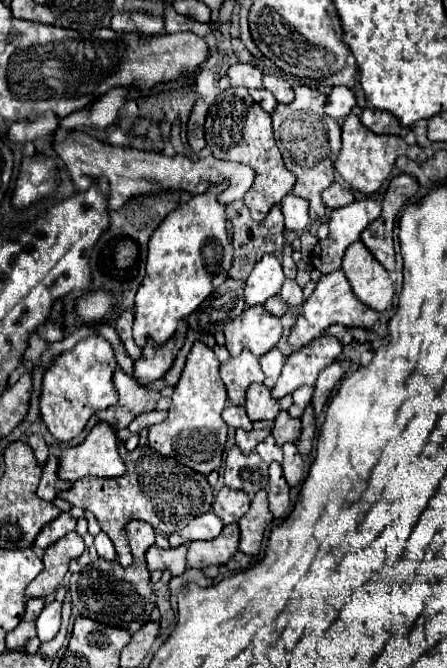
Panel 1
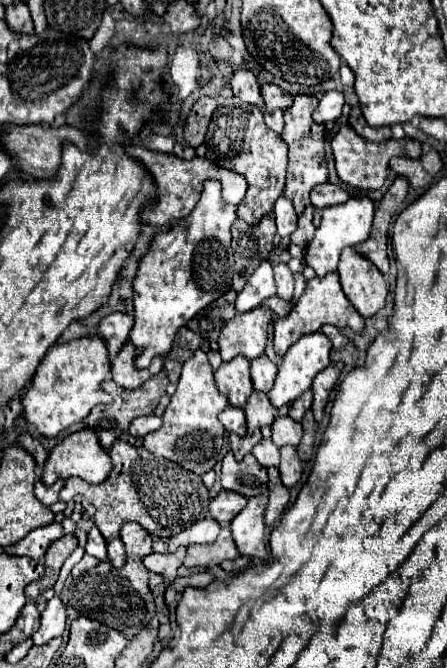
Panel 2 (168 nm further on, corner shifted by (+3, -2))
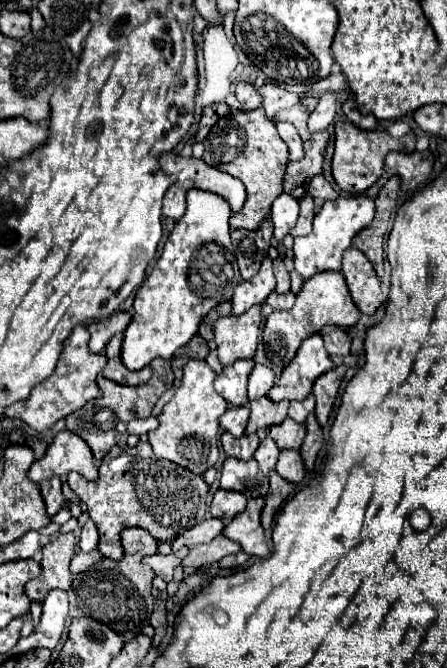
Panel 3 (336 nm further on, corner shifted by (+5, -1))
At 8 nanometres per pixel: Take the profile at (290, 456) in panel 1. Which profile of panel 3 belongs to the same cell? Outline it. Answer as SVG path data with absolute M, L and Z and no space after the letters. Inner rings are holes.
M293 449L281 451L279 461L277 461L277 473L285 481L301 483L303 477L305 477L305 465L303 465L303 459L301 459L299 451L293 451Z

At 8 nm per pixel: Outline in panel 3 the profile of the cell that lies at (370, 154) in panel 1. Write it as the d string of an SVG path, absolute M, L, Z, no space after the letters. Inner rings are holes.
M343 121L335 125L335 155L333 155L333 179L347 193L361 193L369 189L383 171L383 161L389 151L403 149L399 139L393 139L387 131L363 131L357 125Z

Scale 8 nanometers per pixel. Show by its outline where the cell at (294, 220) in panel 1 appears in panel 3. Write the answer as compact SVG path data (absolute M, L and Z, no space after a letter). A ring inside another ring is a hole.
M281 193L271 207L271 221L275 225L275 239L283 241L283 237L295 227L299 217L299 203L287 193Z

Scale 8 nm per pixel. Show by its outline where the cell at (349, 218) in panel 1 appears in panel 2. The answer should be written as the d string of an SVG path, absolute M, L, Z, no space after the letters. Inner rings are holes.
M351 196L345 204L327 206L323 210L321 226L317 228L315 238L307 244L307 250L305 250L305 262L317 272L317 276L325 276L327 272L337 270L337 262L345 246L355 246L355 244L365 242L371 230L373 212L375 212L375 204L367 196Z

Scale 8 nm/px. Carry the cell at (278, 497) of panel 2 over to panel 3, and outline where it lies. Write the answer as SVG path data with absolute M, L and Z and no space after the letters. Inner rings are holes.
M271 471L269 473L269 495L267 495L267 501L265 501L265 507L263 507L263 513L261 513L261 525L265 529L271 527L277 511L283 507L283 503L289 499L291 491L293 491L293 483L285 481L277 471Z

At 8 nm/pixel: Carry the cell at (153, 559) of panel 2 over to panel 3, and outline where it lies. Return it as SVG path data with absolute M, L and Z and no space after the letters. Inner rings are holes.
M155 553L151 557L145 557L143 563L147 563L165 583L169 583L173 579L173 571L177 565L181 565L185 553L171 553L171 555L161 555L161 553Z

